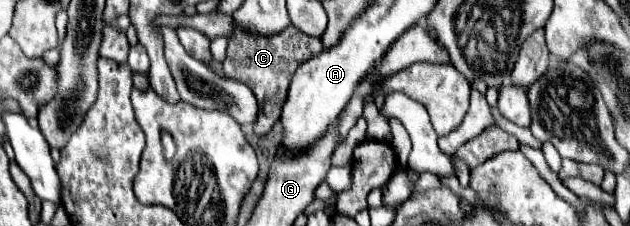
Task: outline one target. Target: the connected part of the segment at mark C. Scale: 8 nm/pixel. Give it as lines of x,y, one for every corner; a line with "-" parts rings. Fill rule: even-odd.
287,27
281,33
275,33
271,37
257,35
245,29
237,29
233,37
229,39
227,47
227,59
223,63
225,77
241,79
253,93
257,93
257,101
261,107
261,113
255,123
255,133
265,135
281,115
281,105
285,101
285,89
289,87
289,79
293,77
293,71
307,59
321,53
321,39
305,35
297,31
295,27
-
287,31
287,37
285,37

